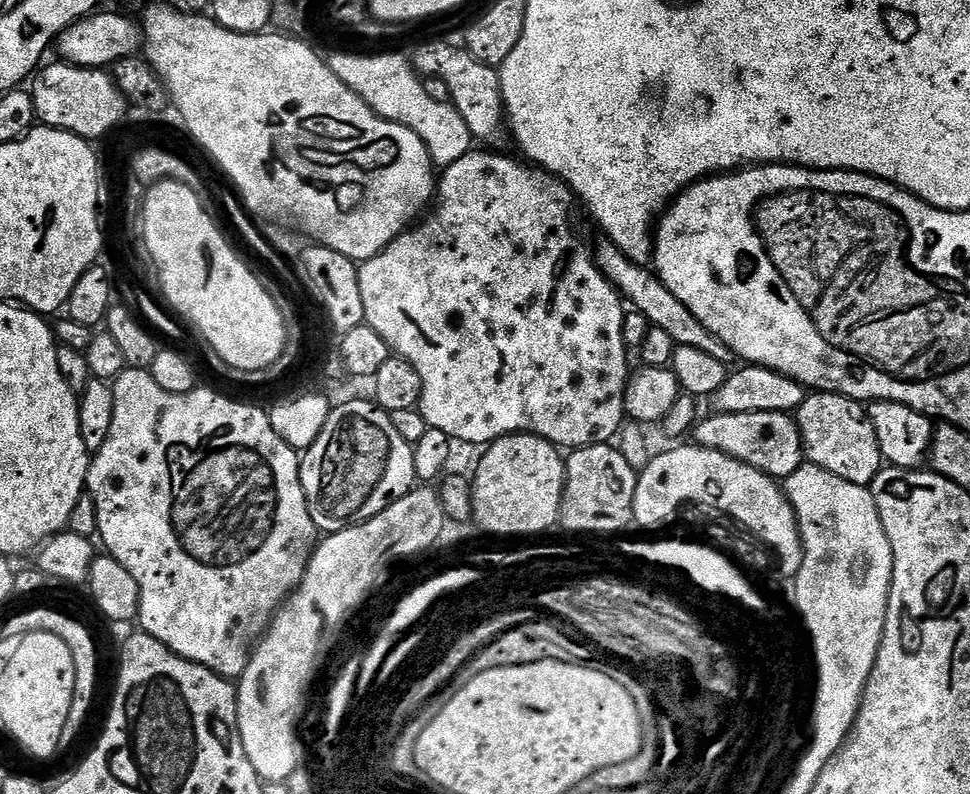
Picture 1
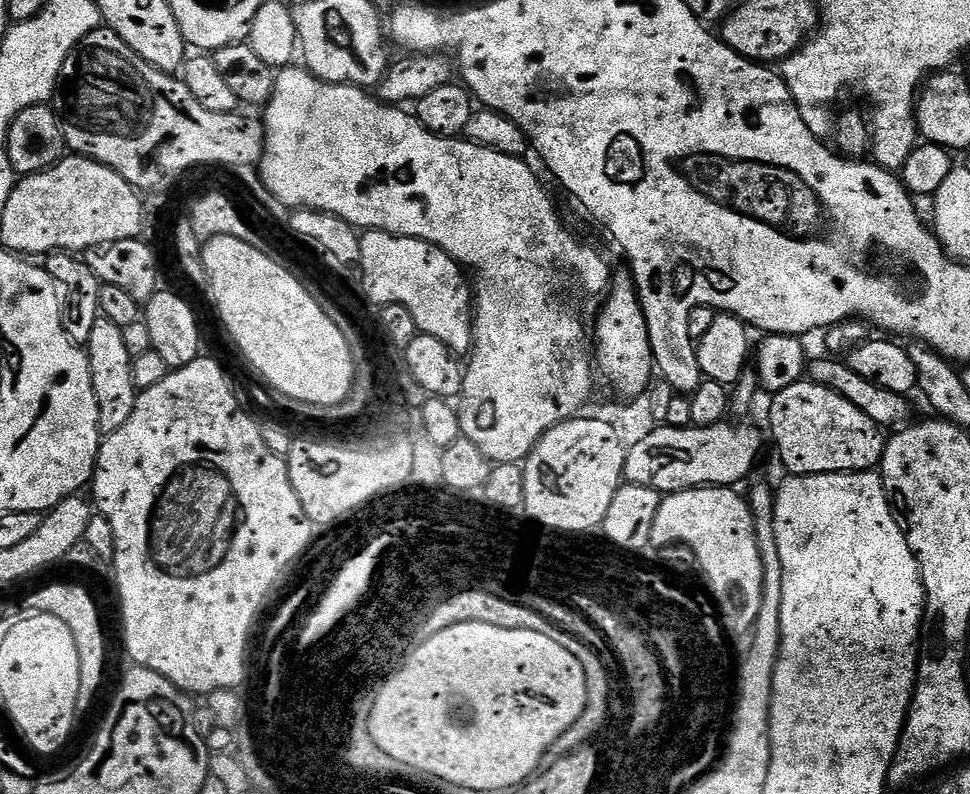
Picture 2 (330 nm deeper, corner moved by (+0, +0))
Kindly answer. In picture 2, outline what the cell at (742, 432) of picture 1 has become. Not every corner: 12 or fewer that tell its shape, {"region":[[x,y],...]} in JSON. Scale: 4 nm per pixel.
{"region":[[656,427],[627,449],[625,481],[661,494],[739,485],[752,428]]}

